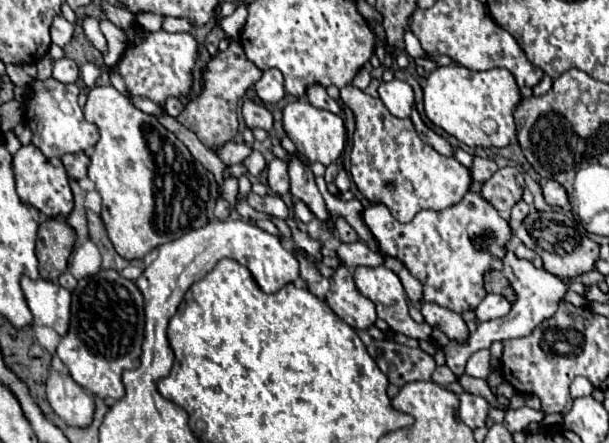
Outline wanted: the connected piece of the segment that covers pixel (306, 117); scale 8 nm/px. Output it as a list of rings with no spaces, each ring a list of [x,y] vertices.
[[[299,99],[293,103],[287,103],[283,109],[283,129],[287,137],[295,143],[295,147],[307,155],[309,161],[319,161],[325,167],[335,163],[345,147],[345,125],[343,119],[331,111],[317,109],[309,105],[309,101]]]

